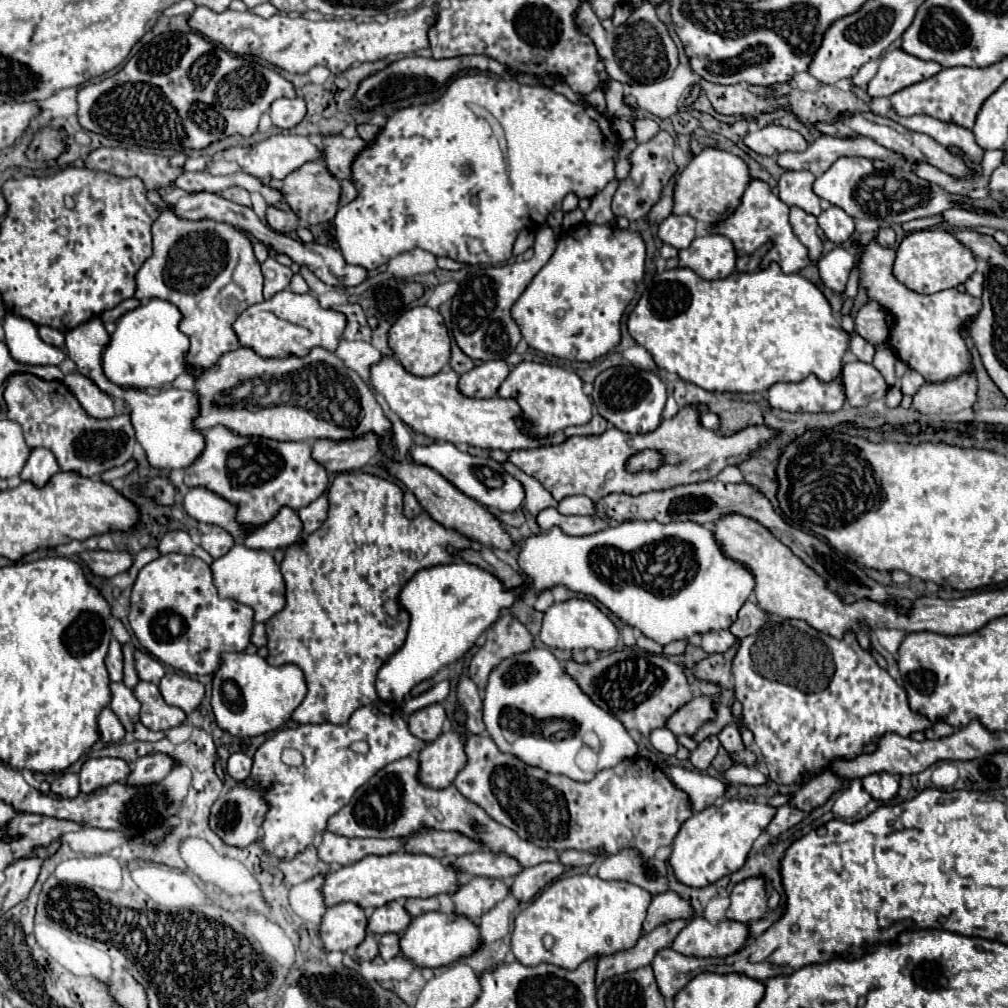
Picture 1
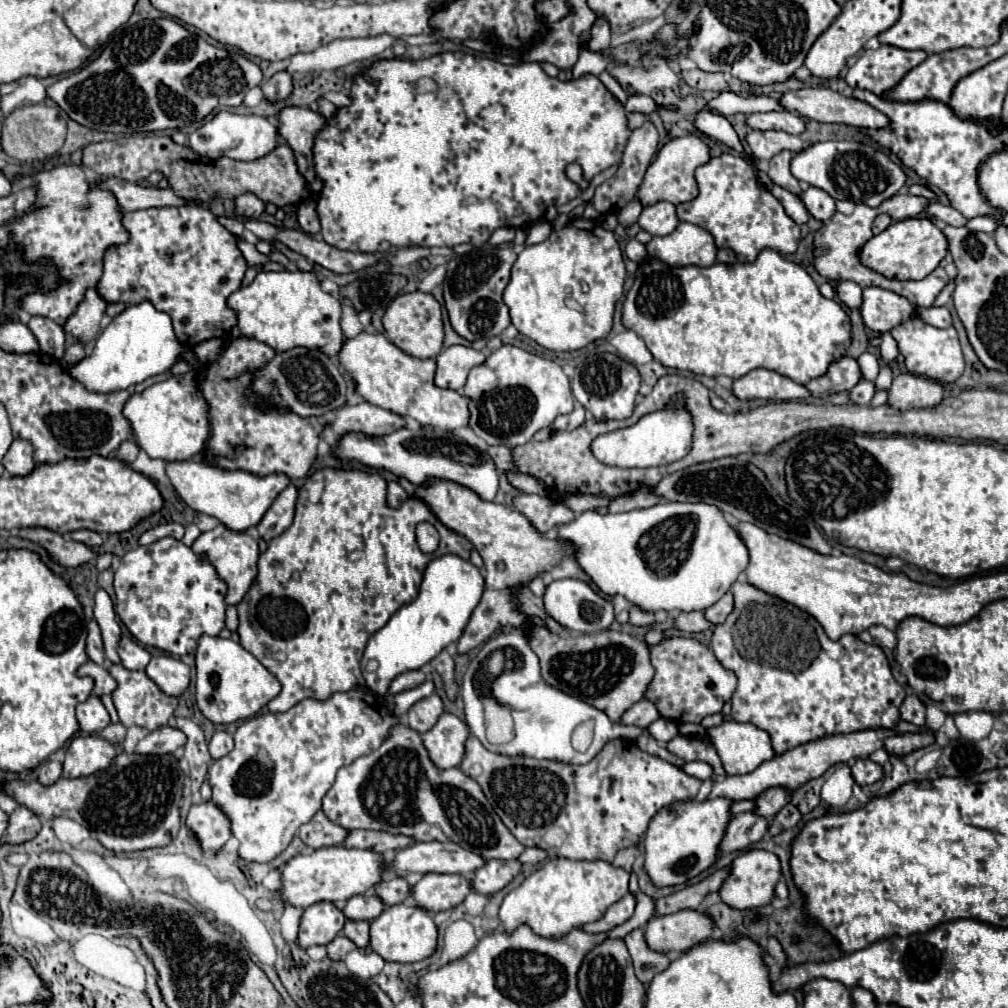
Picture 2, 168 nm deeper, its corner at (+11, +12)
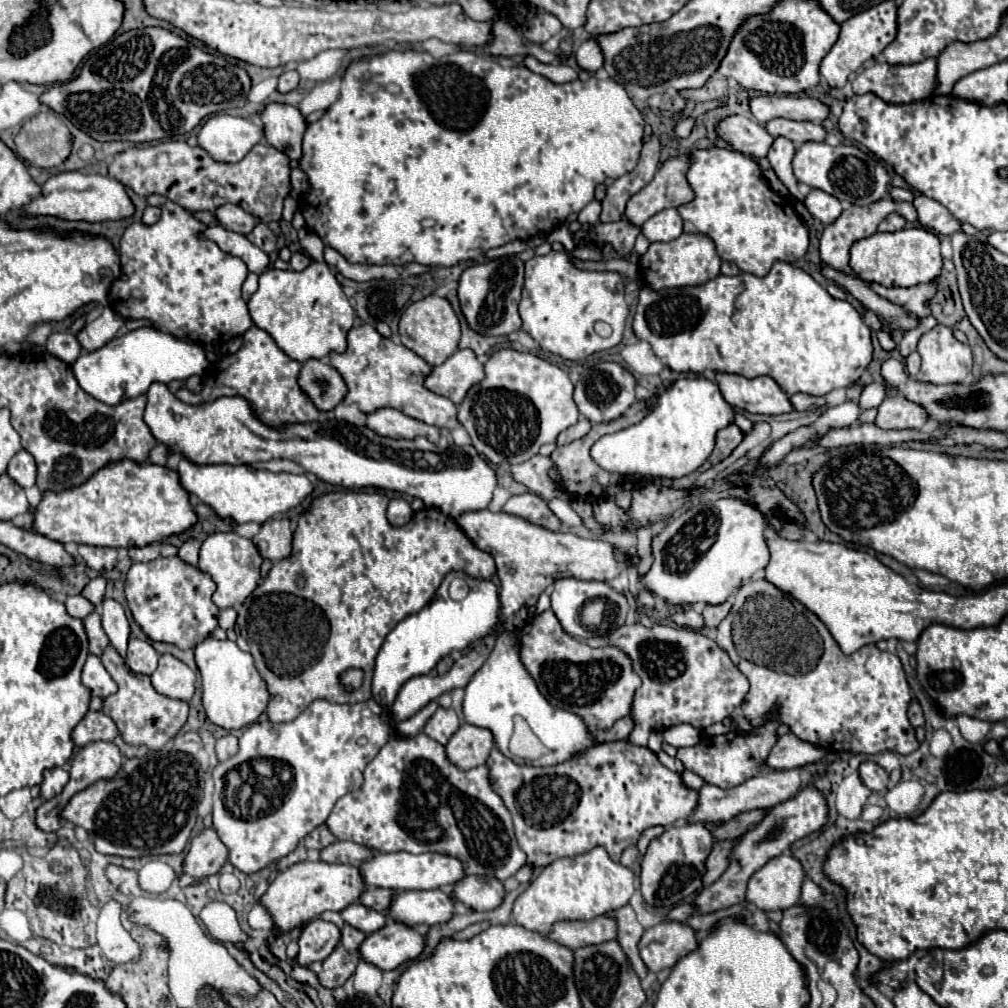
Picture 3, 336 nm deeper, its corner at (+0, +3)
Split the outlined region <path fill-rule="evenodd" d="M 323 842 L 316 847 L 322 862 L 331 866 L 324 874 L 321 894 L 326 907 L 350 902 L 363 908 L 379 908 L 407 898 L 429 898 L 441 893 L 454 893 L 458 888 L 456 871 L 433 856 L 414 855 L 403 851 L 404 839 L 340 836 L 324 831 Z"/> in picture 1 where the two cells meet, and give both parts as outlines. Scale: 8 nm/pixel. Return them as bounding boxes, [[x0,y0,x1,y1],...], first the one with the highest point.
[[316,831,404,866],[321,851,458,908]]

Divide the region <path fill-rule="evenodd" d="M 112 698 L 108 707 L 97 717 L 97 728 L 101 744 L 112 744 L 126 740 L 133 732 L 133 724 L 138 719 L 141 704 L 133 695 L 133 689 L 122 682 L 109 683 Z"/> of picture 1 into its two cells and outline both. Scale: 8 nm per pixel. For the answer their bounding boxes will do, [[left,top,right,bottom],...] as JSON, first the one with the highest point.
[[108,681,141,735],[97,707,127,744]]

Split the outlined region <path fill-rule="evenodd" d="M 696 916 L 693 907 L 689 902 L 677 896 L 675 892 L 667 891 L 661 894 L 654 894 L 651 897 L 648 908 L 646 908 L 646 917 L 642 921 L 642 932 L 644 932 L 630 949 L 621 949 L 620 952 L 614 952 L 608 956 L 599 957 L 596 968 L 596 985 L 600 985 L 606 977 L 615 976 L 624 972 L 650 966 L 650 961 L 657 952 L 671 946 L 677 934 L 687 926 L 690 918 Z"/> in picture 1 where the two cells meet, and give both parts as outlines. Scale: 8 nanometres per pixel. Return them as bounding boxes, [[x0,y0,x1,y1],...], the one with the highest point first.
[[642,891,696,932],[596,917,690,985]]

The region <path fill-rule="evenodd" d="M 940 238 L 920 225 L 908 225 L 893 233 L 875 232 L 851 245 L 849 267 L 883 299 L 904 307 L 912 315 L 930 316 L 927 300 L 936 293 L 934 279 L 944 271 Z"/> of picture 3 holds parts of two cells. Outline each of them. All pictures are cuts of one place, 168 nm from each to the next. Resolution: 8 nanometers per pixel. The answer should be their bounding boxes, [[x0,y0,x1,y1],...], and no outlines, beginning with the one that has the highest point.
[[849,225,943,287],[871,282,937,316]]

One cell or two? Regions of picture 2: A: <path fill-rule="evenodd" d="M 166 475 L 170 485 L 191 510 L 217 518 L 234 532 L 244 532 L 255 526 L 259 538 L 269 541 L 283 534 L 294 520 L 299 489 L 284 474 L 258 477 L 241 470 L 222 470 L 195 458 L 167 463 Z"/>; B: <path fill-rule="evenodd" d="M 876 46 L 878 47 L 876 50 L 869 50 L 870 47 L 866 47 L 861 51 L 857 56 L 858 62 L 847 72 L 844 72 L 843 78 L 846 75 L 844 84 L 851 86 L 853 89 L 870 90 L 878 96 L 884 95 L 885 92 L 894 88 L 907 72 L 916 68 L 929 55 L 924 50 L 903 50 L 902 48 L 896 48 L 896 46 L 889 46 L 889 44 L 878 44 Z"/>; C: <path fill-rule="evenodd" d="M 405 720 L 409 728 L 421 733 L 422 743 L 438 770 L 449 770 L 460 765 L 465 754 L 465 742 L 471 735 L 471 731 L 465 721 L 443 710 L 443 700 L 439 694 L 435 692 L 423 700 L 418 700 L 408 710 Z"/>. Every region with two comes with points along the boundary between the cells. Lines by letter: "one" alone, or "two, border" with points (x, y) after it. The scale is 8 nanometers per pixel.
A: two, border (291, 483), (273, 500), (257, 523), (257, 526)
B: one
C: two, border (445, 711), (437, 718), (432, 727), (421, 733)

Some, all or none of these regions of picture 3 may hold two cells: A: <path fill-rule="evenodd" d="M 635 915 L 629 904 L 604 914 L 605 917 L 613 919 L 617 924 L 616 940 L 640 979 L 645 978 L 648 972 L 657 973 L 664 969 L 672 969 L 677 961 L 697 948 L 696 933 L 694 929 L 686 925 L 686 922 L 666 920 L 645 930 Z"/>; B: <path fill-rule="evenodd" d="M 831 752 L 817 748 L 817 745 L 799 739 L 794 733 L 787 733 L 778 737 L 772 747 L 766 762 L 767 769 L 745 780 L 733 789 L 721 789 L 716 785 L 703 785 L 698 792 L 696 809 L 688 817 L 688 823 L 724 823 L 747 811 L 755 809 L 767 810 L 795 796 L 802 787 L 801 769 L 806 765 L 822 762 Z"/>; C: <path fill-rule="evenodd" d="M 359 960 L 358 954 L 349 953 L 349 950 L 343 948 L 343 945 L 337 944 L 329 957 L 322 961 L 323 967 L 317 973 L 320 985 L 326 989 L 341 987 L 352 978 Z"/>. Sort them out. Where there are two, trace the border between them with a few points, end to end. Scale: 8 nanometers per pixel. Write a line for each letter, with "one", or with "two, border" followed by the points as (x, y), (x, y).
A: two, border (645, 930), (638, 940), (637, 948), (647, 972)
B: two, border (767, 768), (786, 770), (798, 767), (800, 769)
C: one

